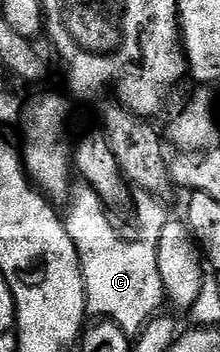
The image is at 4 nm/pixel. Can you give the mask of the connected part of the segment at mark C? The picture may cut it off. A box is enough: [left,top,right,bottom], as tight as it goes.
[63,184,167,336]

